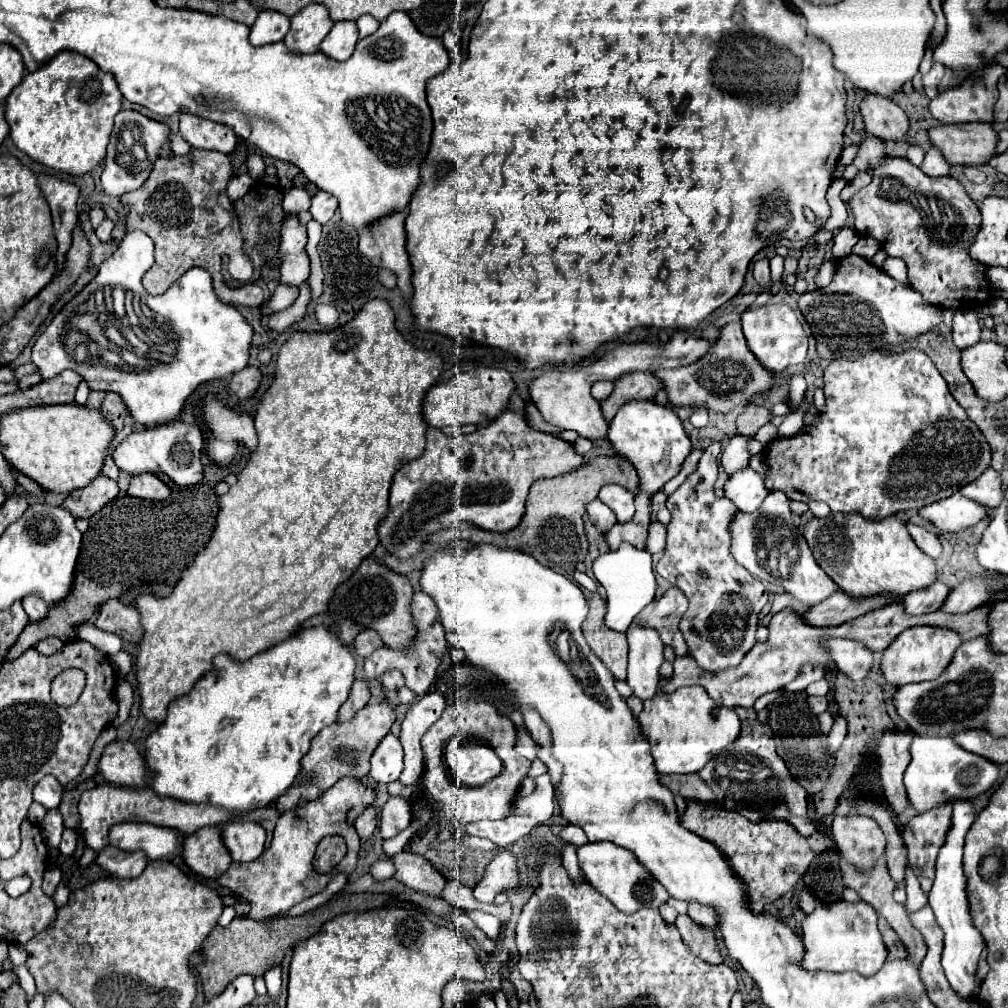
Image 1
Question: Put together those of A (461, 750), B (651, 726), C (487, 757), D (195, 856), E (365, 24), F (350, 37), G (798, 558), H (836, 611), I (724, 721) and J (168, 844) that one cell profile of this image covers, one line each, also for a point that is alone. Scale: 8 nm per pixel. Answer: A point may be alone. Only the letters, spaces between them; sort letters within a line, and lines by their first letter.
A C
B I
D
E
F
G
H
J

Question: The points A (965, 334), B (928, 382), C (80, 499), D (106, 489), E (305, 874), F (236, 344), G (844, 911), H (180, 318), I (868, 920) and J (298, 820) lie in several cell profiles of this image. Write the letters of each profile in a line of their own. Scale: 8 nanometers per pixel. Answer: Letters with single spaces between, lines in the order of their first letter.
A
B
C D
E J
F H
G I

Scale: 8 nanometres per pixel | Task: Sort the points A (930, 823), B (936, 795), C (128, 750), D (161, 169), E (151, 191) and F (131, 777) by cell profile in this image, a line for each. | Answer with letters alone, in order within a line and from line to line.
A
B
C F
D E

